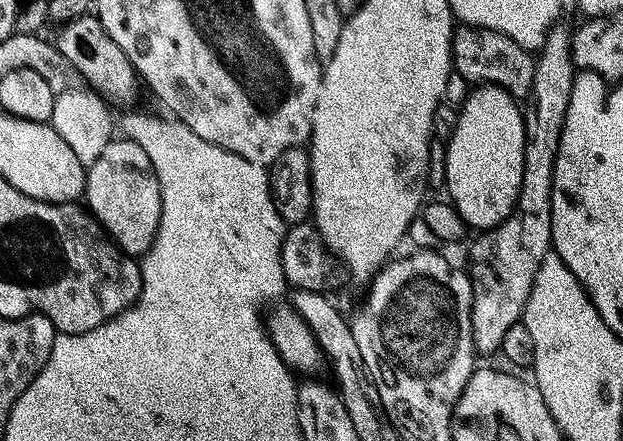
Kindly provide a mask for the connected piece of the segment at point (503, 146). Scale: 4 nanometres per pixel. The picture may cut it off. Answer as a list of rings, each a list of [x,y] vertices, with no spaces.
[[[493,85],[476,86],[471,92],[464,105],[460,106],[458,110],[458,116],[456,121],[456,127],[452,132],[452,135],[446,142],[445,150],[445,181],[446,181],[446,192],[449,191],[448,198],[450,202],[456,207],[457,213],[465,221],[466,226],[470,228],[477,228],[477,231],[484,231],[491,229],[502,222],[503,219],[510,216],[513,213],[514,207],[517,205],[519,187],[522,185],[523,175],[523,159],[525,158],[525,123],[524,114],[518,105],[518,102],[510,96],[505,89],[495,88]]]

